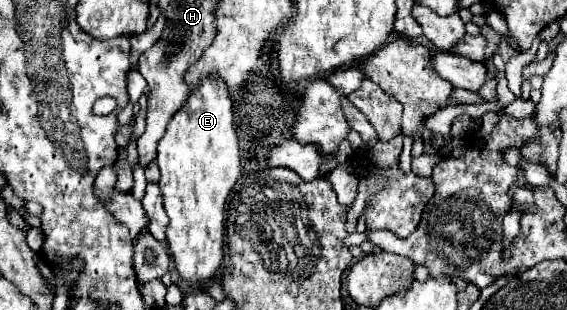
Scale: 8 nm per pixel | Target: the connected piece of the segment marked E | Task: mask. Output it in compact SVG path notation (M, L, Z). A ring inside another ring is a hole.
M208 75L170 119L158 143L160 193L170 217L166 231L180 277L192 285L212 279L224 257L226 199L240 179L238 137L232 123L232 99L216 75Z

